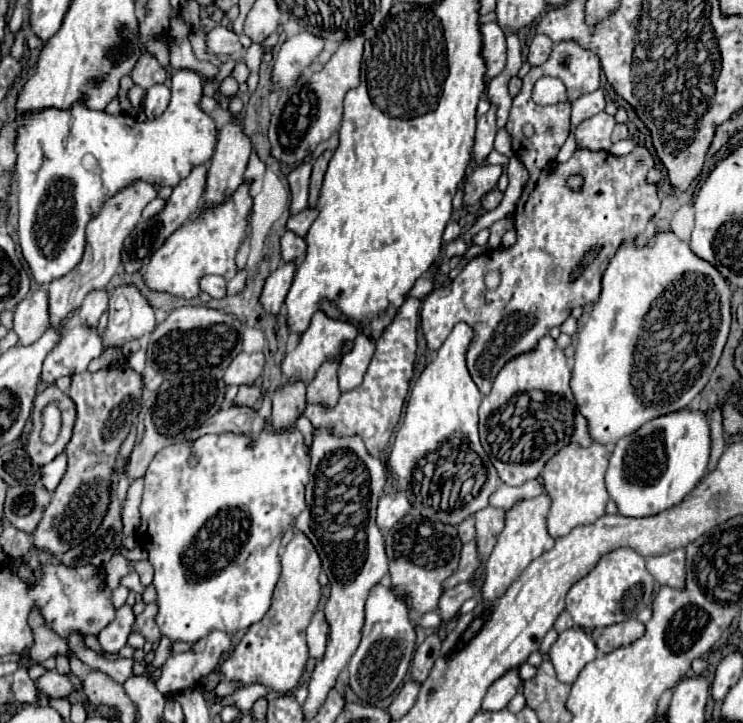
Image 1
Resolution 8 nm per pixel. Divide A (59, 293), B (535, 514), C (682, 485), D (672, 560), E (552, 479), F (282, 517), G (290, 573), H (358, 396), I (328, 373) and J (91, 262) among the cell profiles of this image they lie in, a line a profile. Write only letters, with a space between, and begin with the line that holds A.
A J
B
C
D
E
F
G
H
I

